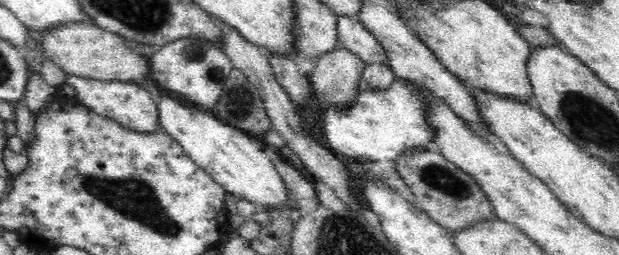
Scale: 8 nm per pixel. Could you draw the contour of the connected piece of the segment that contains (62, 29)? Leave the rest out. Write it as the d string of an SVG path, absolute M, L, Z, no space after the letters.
M80 20L74 24L58 24L42 33L42 53L59 66L67 76L96 81L122 81L131 83L150 79L148 58L135 52L124 39L107 29Z

